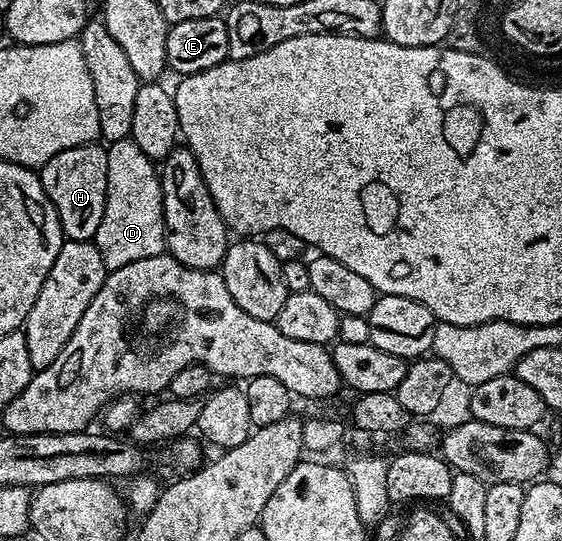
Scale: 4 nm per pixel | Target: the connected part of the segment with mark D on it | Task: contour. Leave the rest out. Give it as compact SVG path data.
M132 137L108 143L106 206L92 242L103 256L106 271L166 253L161 176L154 159L148 158Z

